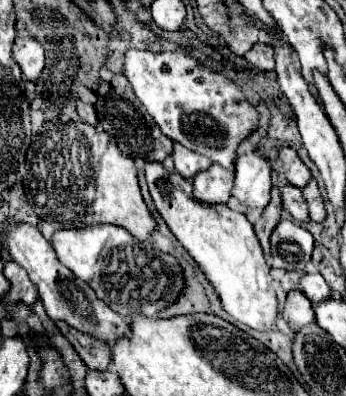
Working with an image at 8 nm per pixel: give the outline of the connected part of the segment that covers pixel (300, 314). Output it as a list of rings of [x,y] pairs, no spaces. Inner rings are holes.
[[[300,290],[288,292],[282,316],[288,322],[288,326],[292,328],[292,332],[298,332],[302,326],[308,326],[310,322],[314,322],[312,304],[308,302],[308,298],[304,298],[304,294],[300,294]]]

